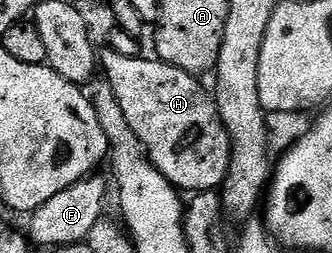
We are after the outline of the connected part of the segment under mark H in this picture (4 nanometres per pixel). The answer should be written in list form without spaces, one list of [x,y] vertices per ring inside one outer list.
[[[111,47],[105,48],[105,53],[103,50],[98,57],[103,76],[110,83],[110,87],[114,87],[114,95],[118,95],[118,107],[122,107],[126,123],[130,123],[134,135],[138,135],[138,139],[144,144],[148,160],[154,167],[158,167],[158,171],[162,171],[162,175],[166,175],[166,179],[175,189],[188,195],[219,190],[230,167],[232,140],[222,123],[213,94],[209,90],[207,93],[196,82],[199,80],[193,74],[173,65],[165,65],[159,59],[147,61],[146,57],[118,55],[118,51]]]

